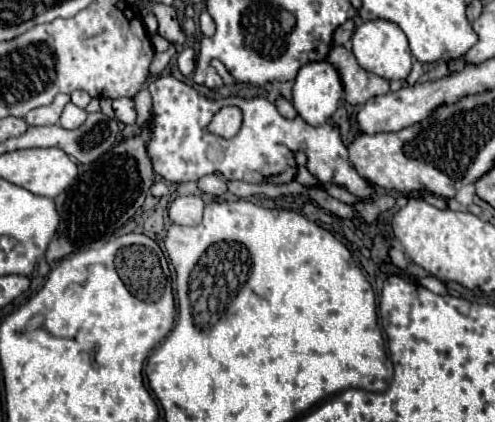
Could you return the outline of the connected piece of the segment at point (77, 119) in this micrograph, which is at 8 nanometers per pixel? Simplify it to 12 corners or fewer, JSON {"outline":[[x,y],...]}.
{"outline":[[69,103],[61,113],[63,129],[77,129],[87,119],[85,109]]}

